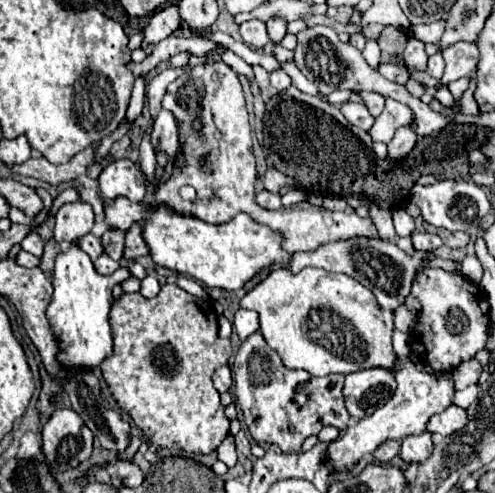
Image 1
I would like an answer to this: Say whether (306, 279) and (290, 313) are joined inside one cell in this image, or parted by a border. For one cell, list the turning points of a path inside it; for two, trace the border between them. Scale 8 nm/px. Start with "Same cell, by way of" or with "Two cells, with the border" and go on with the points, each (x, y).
Same cell, by way of (302, 297)

